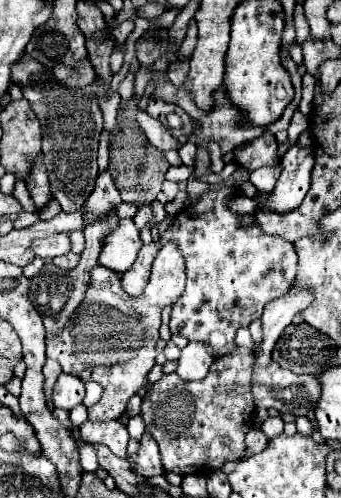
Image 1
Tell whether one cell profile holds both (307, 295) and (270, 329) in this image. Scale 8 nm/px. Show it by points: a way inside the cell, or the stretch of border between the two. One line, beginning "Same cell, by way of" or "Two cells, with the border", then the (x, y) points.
Same cell, by way of (284, 308)

